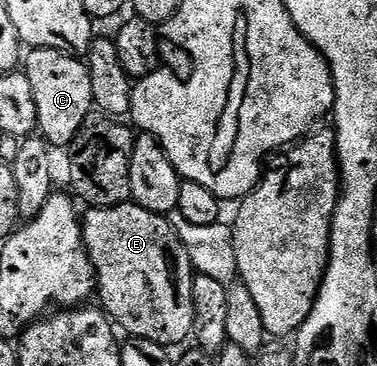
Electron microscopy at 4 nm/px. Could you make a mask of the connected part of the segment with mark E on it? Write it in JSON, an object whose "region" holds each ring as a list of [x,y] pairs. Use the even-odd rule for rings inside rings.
{"region":[[[132,202],[128,204],[120,204],[114,208],[89,208],[83,216],[81,233],[85,239],[85,249],[91,258],[93,268],[97,272],[97,286],[95,289],[96,295],[101,295],[99,301],[100,307],[104,309],[110,320],[118,329],[121,328],[125,332],[130,332],[130,337],[139,340],[150,340],[162,346],[170,346],[169,344],[181,344],[185,339],[190,339],[193,336],[193,315],[195,314],[195,306],[193,305],[193,277],[195,269],[191,258],[187,254],[184,244],[178,238],[177,232],[170,226],[168,219],[164,215],[156,212],[149,212],[145,208],[140,208]]]}

